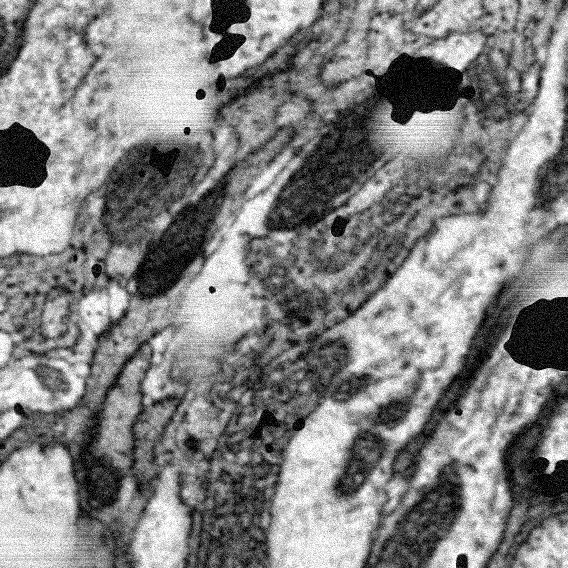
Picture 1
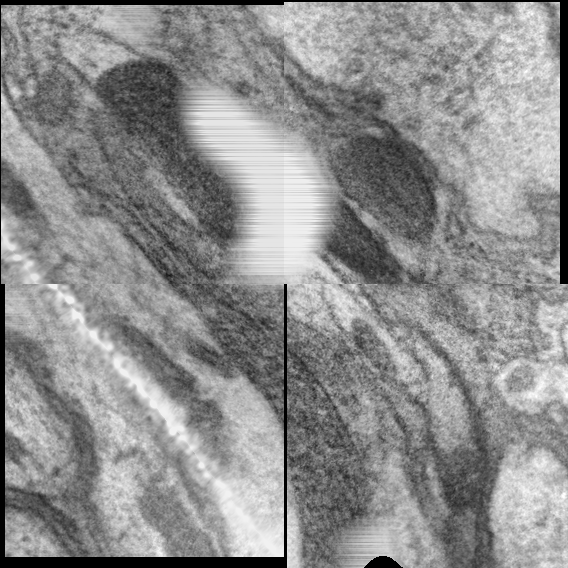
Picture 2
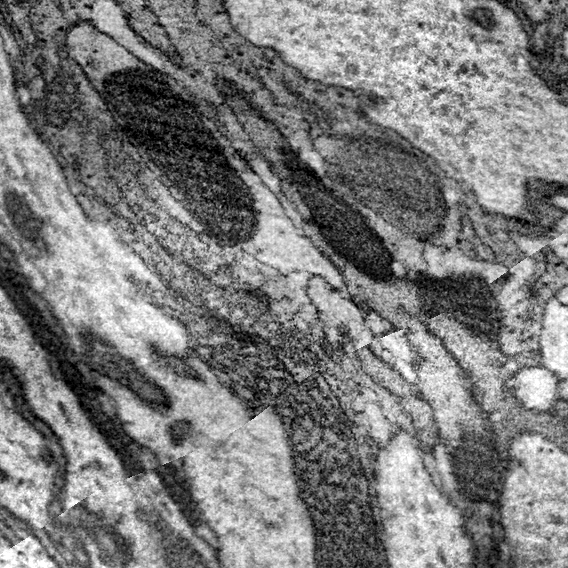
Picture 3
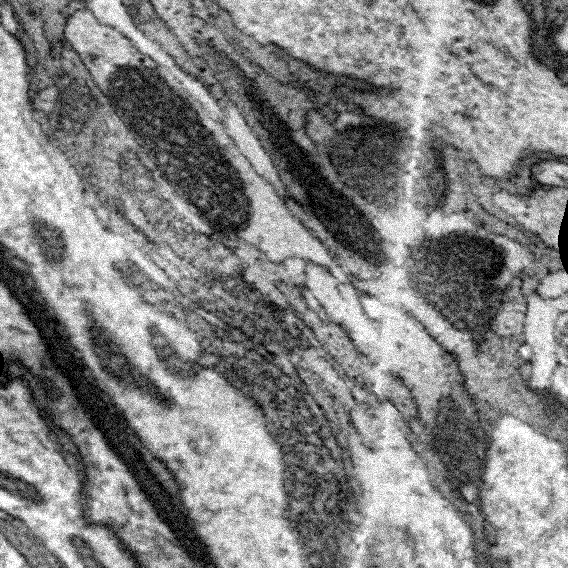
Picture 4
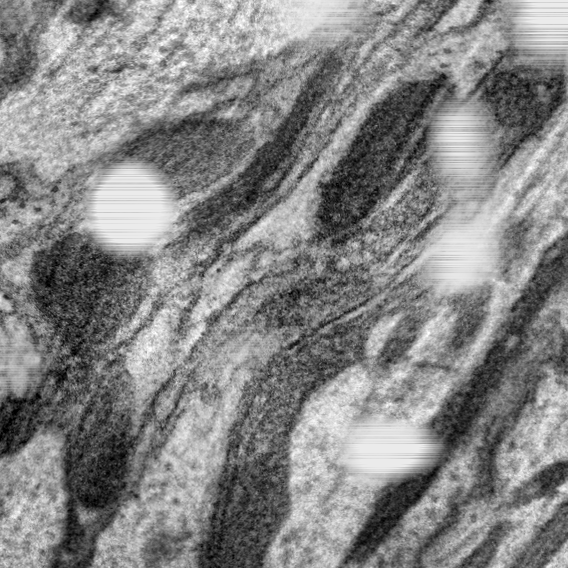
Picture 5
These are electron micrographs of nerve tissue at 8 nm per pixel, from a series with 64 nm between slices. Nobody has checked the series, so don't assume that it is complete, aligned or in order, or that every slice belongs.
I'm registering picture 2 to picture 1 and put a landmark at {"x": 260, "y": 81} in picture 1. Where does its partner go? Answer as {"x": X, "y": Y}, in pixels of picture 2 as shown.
{"x": 301, "y": 89}

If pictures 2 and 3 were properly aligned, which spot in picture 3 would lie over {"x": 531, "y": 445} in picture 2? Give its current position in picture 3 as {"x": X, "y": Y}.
{"x": 542, "y": 448}

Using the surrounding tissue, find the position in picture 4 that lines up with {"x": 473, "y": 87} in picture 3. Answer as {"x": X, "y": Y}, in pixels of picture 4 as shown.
{"x": 479, "y": 65}

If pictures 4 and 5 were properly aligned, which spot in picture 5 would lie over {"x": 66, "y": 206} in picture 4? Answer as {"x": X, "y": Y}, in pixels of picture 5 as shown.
{"x": 507, "y": 198}

